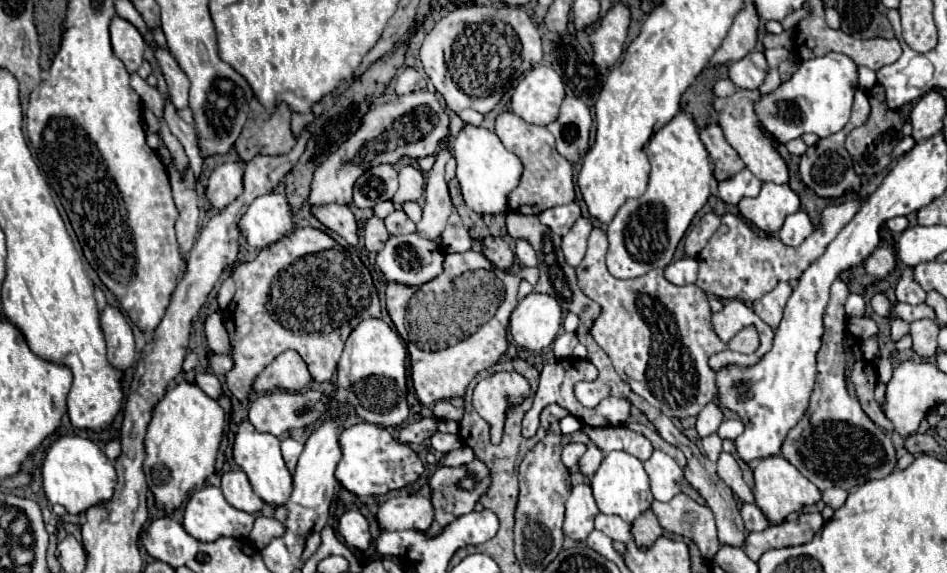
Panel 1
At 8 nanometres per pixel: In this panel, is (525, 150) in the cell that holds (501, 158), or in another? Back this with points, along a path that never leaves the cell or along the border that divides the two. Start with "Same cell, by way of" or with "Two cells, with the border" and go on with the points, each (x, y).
Two cells, with the border (492, 128), (501, 140), (501, 143), (519, 157), (524, 167), (523, 176), (520, 178), (517, 188), (511, 191), (511, 194), (508, 196), (508, 210)

